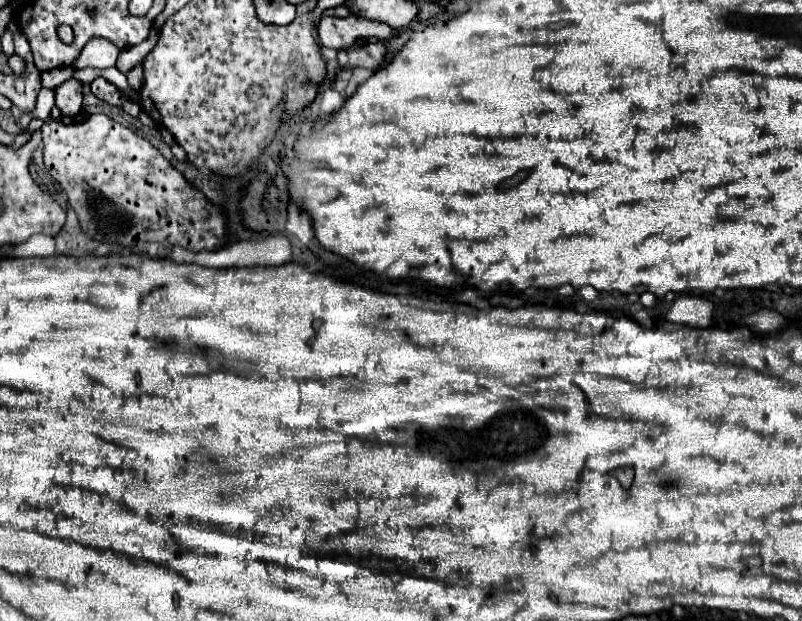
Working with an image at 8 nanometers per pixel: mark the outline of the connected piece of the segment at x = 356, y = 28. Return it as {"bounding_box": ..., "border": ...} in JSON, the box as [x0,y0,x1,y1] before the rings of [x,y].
{"bounding_box":[318,15,394,51],"border":[[[356,15],[346,19],[340,17],[322,17],[318,23],[320,43],[334,51],[346,51],[354,45],[358,37],[384,37],[390,39],[394,29],[390,25],[380,25],[376,21],[368,21]]]}

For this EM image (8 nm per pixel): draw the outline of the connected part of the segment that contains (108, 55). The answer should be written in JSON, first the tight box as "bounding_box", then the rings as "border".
{"bounding_box":[74,37,120,69],"border":[[[94,37],[92,41],[88,41],[88,45],[84,45],[74,67],[76,69],[84,69],[84,67],[108,69],[108,67],[116,65],[118,55],[120,55],[120,49],[116,49],[116,45],[112,41],[102,39],[102,37]]]}

